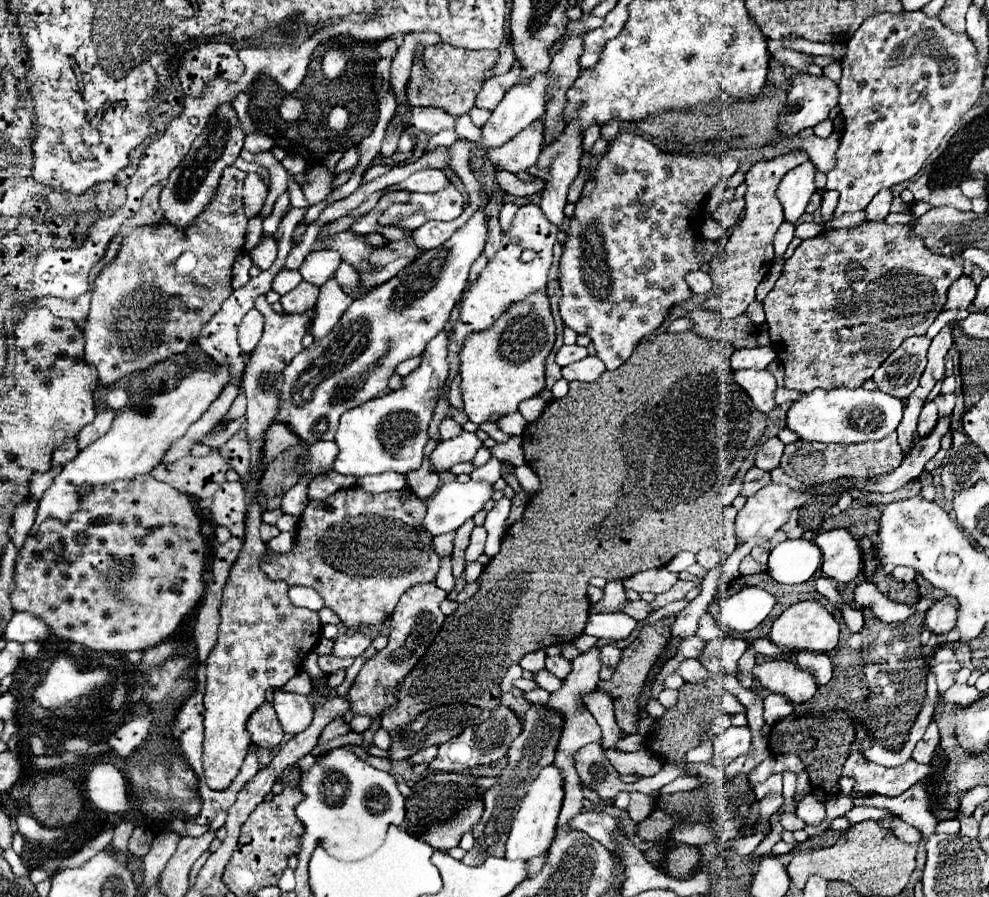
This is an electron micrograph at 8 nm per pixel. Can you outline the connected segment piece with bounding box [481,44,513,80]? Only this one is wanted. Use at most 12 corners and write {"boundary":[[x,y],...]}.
{"boundary":[[509,44],[499,48],[499,62],[483,74],[481,80],[505,74],[513,66]]}

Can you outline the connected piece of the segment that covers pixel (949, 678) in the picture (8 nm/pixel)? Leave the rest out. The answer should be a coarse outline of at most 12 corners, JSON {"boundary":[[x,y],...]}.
{"boundary":[[957,662],[935,668],[939,690],[953,686],[953,674],[959,670]]}

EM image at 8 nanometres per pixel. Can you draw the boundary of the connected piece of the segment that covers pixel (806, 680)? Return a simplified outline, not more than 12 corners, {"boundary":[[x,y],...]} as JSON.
{"boundary":[[791,660],[757,664],[753,678],[791,704],[817,690],[813,674]]}

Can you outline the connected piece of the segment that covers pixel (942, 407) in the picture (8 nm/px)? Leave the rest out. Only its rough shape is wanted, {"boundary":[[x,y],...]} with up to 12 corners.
{"boundary":[[939,394],[935,402],[939,416],[951,414],[955,394]]}

